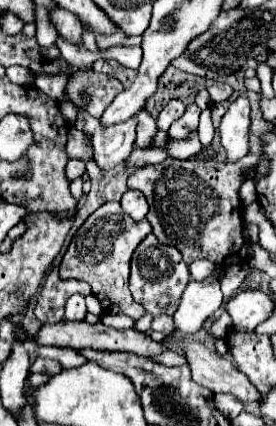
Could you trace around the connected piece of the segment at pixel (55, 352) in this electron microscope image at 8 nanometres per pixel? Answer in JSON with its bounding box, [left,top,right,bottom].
[36,346,86,368]

